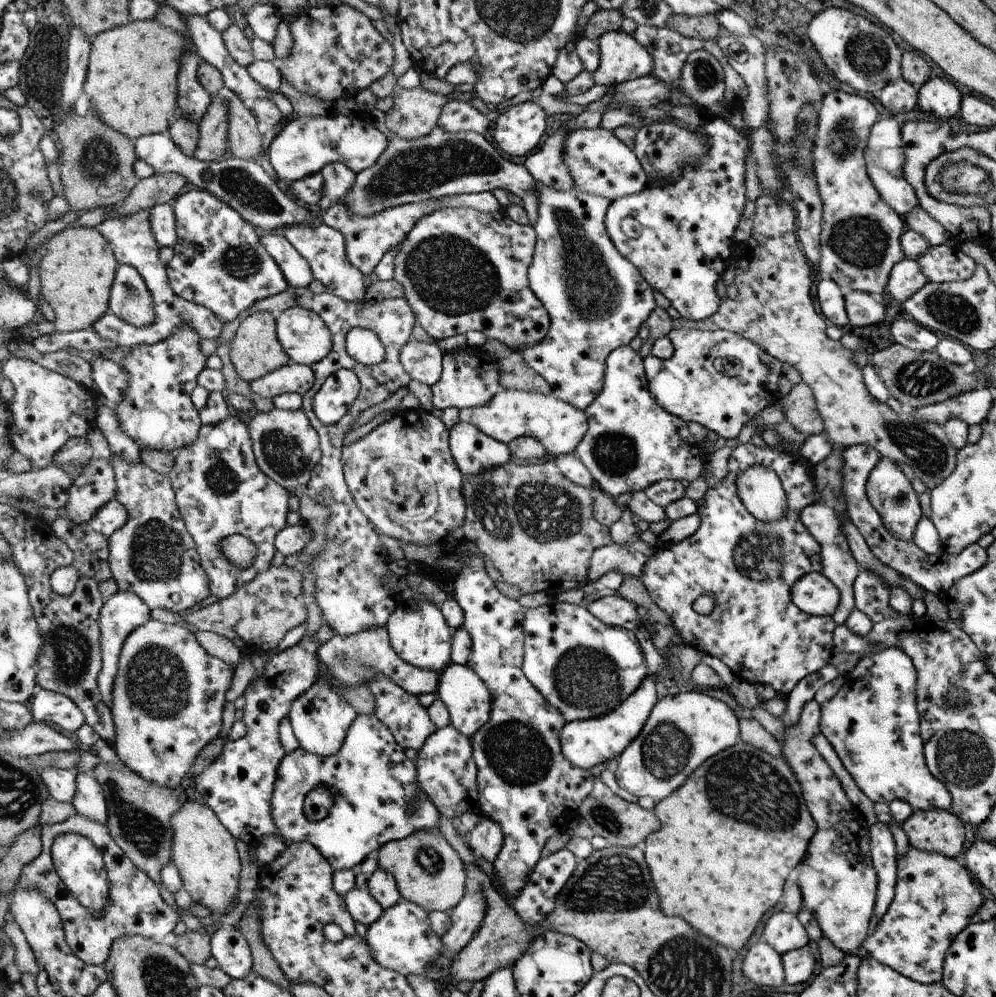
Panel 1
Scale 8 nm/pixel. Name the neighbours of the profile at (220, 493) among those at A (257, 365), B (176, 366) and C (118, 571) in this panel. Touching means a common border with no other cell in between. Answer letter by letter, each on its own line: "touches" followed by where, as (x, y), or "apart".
A: apart
B: touches (192, 442)
C: touches (190, 533)

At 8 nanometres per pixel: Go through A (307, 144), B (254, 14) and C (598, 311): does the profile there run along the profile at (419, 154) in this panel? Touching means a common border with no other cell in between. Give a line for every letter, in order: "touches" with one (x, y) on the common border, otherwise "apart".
A: touches (383, 149)
B: apart
C: touches (537, 202)

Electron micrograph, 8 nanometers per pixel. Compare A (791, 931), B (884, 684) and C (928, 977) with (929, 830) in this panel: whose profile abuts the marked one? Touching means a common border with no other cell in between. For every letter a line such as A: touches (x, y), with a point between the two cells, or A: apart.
A: apart
B: touches (932, 809)
C: touches (926, 850)

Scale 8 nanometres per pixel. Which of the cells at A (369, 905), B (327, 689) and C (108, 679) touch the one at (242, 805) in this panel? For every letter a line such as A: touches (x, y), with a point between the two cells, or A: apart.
A: apart
B: touches (298, 696)
C: apart

